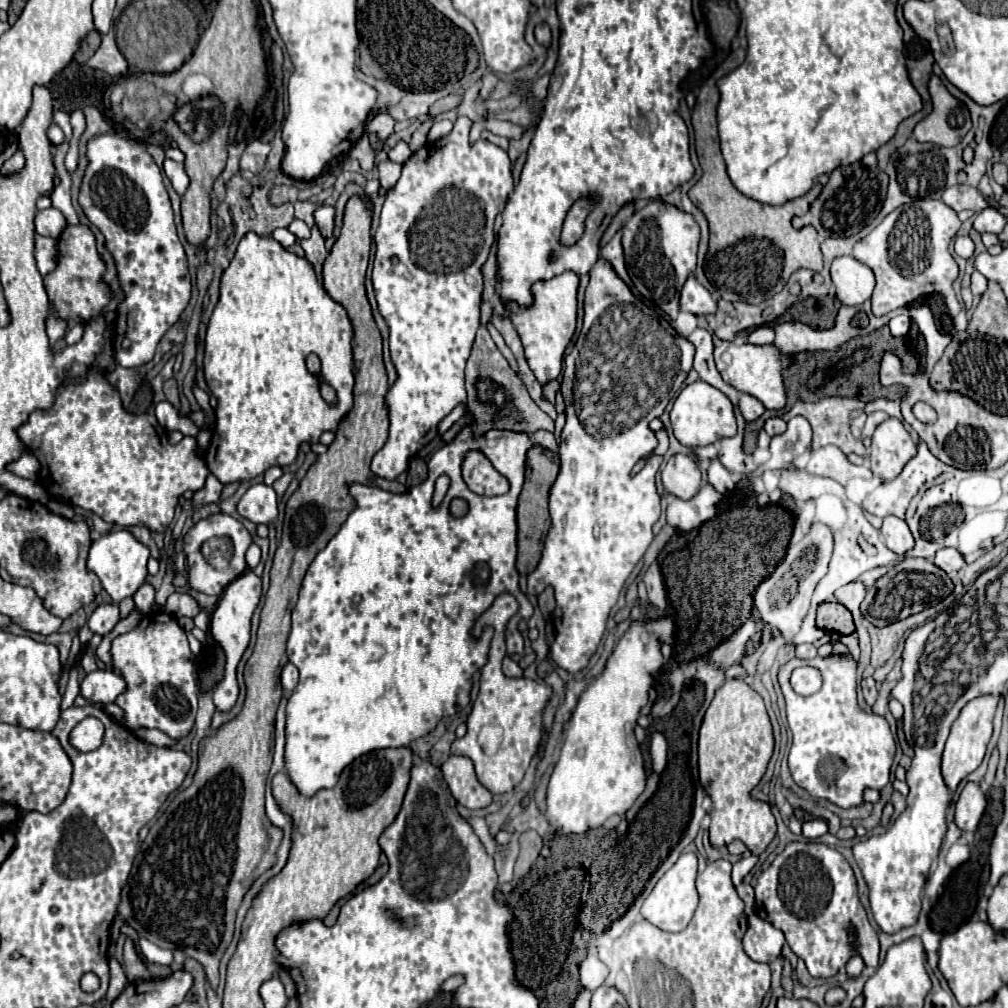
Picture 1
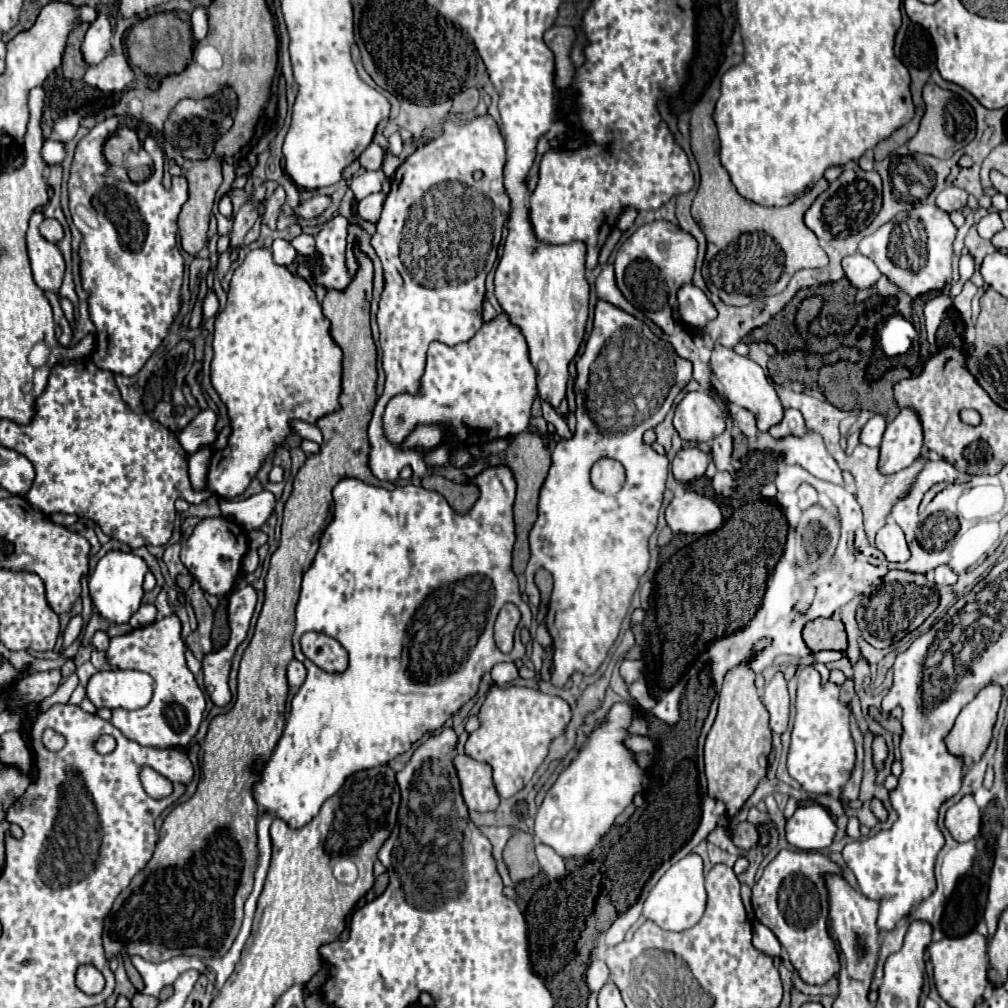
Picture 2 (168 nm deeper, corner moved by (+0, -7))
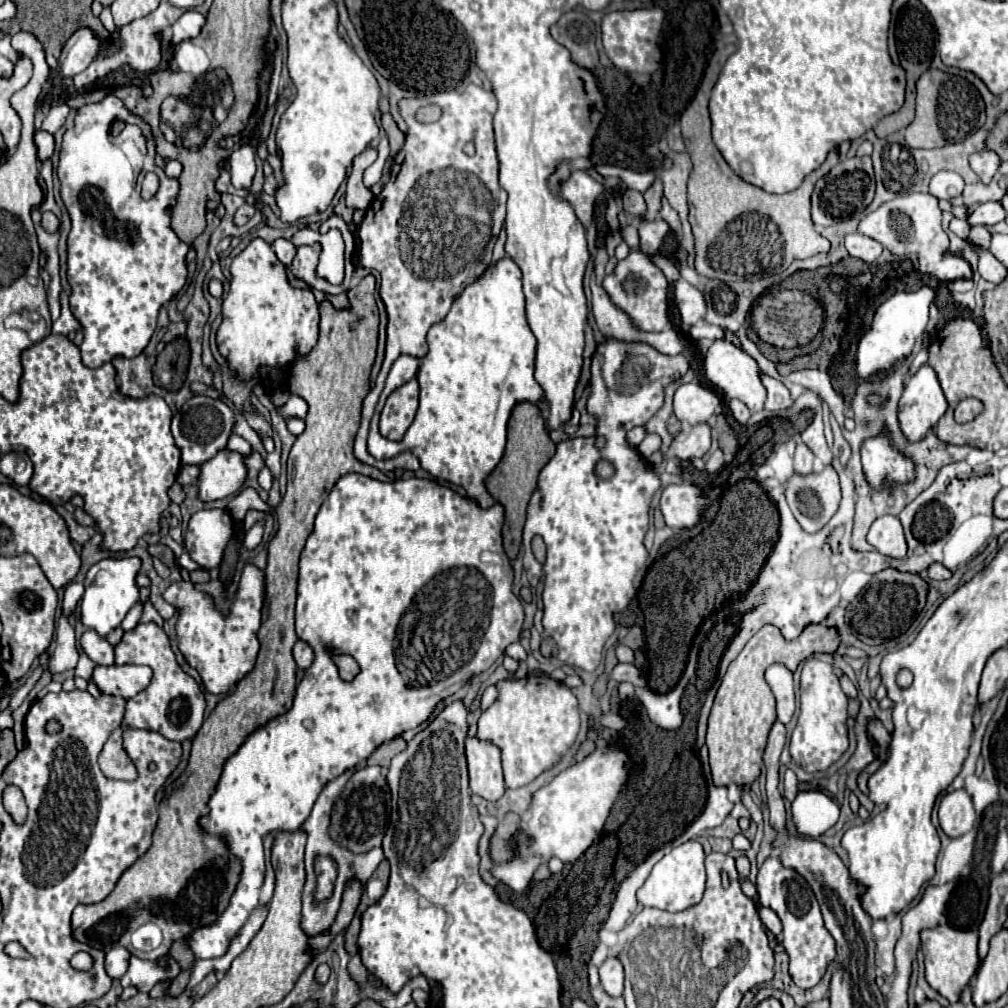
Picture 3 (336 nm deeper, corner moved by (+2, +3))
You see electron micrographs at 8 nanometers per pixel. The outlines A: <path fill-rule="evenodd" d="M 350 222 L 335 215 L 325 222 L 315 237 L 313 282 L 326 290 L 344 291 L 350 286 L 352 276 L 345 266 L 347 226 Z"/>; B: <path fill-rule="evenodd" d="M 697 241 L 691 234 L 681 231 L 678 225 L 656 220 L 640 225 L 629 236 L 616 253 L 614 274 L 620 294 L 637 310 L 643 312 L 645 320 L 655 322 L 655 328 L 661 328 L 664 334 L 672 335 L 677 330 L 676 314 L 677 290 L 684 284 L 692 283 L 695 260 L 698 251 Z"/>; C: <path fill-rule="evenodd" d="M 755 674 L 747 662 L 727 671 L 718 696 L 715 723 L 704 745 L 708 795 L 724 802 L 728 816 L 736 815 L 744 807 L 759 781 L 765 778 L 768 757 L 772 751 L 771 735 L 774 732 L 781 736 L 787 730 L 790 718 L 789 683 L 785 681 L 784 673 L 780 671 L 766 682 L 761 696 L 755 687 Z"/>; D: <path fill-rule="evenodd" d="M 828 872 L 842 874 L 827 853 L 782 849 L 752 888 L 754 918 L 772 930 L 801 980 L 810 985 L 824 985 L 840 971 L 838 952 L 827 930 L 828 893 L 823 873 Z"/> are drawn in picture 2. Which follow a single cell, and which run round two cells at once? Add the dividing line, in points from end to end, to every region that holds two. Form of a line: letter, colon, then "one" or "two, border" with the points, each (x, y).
A: one
B: one
C: two, border (761, 696), (761, 701), (769, 714), (769, 729), (772, 732)
D: one

